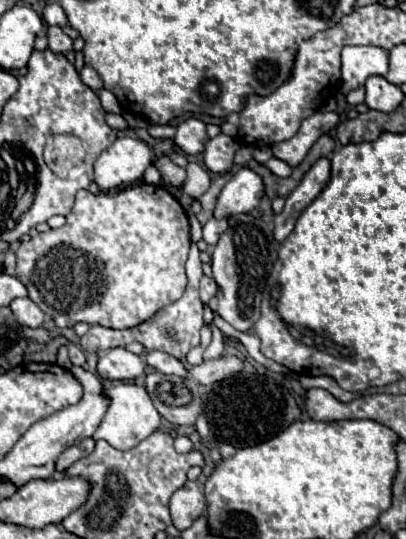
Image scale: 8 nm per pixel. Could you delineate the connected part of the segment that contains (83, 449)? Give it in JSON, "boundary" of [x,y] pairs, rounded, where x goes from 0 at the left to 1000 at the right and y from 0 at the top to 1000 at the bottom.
{"boundary":[[[209,813],[209,816],[200,816],[200,824],[185,824],[185,827],[165,831],[165,835],[140,850],[135,872],[145,872],[145,876],[165,872],[165,868],[170,868],[180,857],[190,857],[195,850],[219,846],[224,835],[229,835],[229,827],[234,827],[234,816],[229,816],[229,813]]]}

